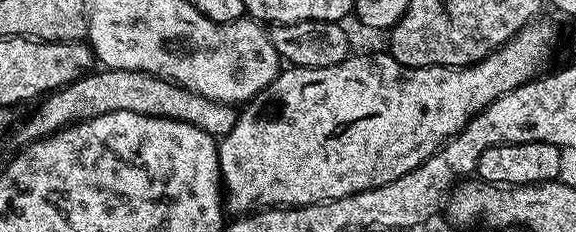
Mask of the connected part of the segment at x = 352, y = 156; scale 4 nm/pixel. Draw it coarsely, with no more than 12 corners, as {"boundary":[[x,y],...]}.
{"boundary":[[534,19],[481,61],[285,67],[220,138],[233,215],[419,167],[542,72]]}

